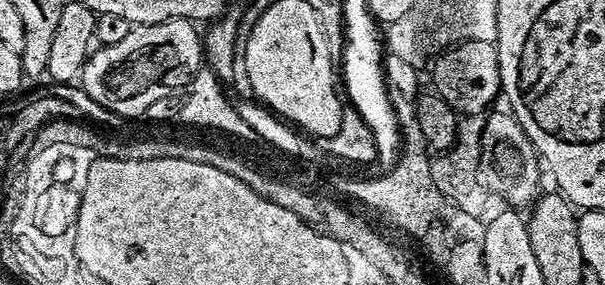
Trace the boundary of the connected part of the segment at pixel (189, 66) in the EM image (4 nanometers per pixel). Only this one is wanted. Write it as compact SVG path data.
M186 18L132 25L125 40L99 46L88 54L81 71L84 92L97 105L115 114L142 115L149 107L152 99L150 90L154 86L161 85L167 78L171 85L168 87L182 87L201 69L205 55L200 31L195 31L195 26L194 21Z

